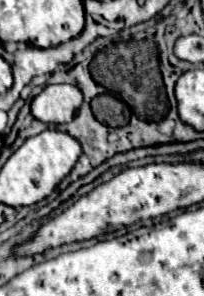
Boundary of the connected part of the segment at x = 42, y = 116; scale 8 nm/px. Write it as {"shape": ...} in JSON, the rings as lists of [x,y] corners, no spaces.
{"shape":[[[47,85],[31,103],[31,113],[43,123],[69,123],[83,103],[75,85]]]}

